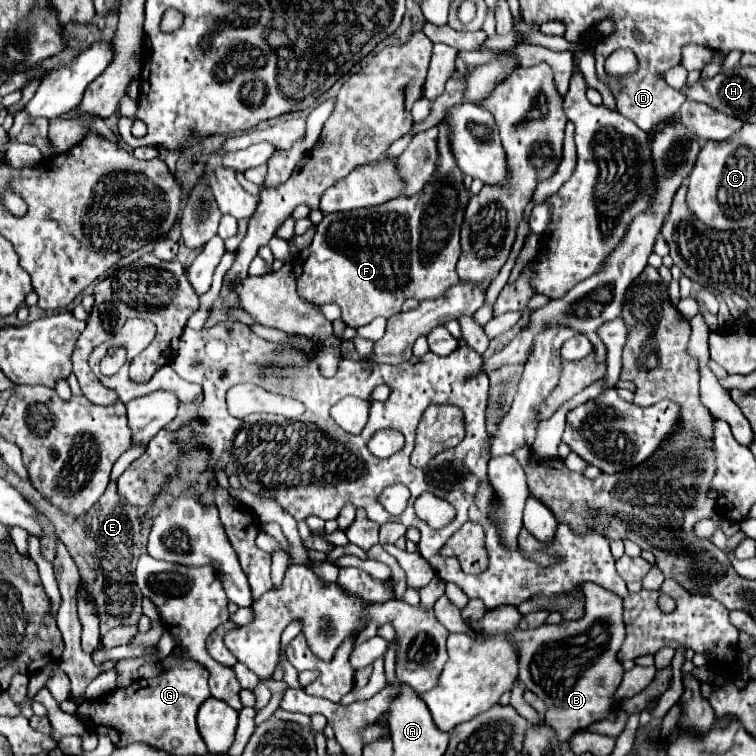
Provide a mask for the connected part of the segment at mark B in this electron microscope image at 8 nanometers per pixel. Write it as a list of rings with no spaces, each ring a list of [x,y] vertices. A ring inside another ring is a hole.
[[[586,583],[582,591],[586,597],[586,613],[580,621],[542,625],[516,633],[516,647],[520,647],[520,681],[548,705],[546,723],[556,731],[560,741],[568,741],[572,731],[576,733],[610,715],[614,709],[614,693],[624,675],[616,659],[626,635],[622,599],[594,583]]]

